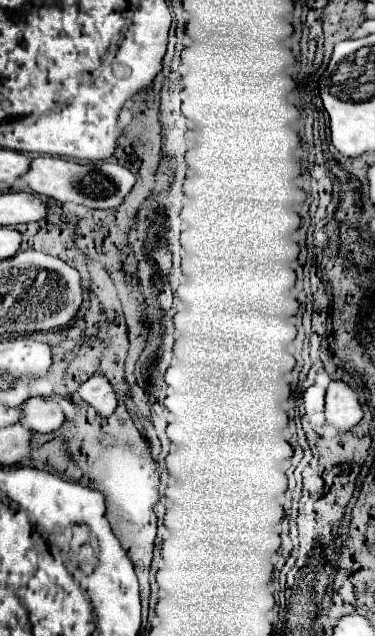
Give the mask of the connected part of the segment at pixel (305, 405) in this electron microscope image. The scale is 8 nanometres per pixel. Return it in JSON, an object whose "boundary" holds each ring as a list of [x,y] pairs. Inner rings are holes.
{"boundary":[[[329,378],[323,380],[321,384],[313,384],[301,392],[301,408],[305,414],[317,414],[323,412],[323,394]]]}

